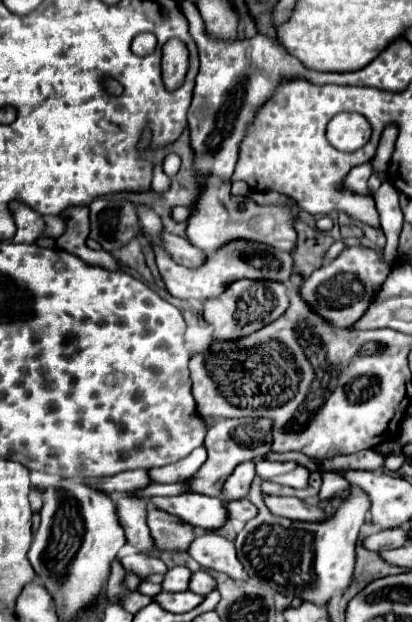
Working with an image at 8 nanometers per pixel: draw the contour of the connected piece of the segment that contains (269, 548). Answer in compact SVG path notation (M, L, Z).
M349 488L341 495L341 506L329 514L323 522L295 522L287 518L279 518L267 512L261 500L253 498L253 504L259 508L257 516L245 524L245 528L235 538L237 558L245 566L247 574L251 578L261 578L267 582L269 588L273 588L279 594L285 594L289 598L299 596L301 600L325 604L335 592L345 592L351 576L353 576L353 564L355 564L355 544L357 544L357 532L365 522L365 514L369 510L369 496L363 490Z

